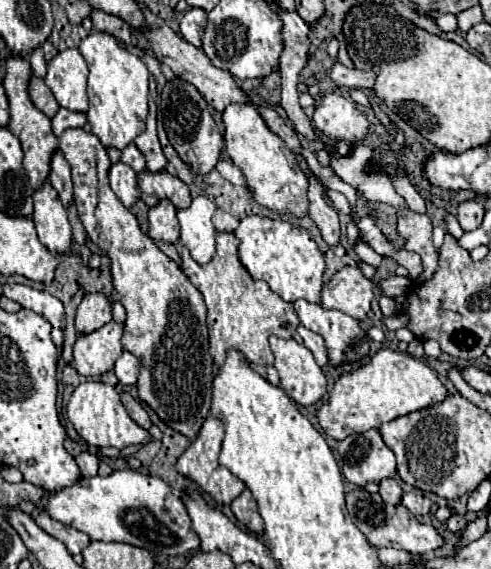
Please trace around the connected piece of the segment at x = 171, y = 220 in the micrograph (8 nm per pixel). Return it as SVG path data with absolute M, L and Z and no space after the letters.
M161 200L149 210L149 236L153 240L175 244L179 240L177 210L169 200Z

